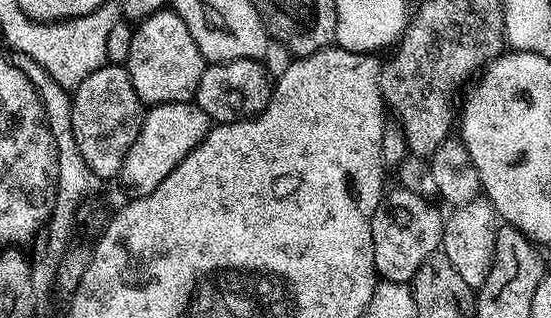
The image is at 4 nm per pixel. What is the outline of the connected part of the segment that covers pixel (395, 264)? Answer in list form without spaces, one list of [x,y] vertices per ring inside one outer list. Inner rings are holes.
[[[395,188],[395,191],[384,193],[383,200],[371,217],[371,231],[373,232],[373,260],[375,261],[375,273],[384,282],[405,282],[410,283],[415,277],[417,268],[429,255],[440,249],[443,240],[444,215],[439,215],[431,207],[432,203],[426,198],[421,198],[402,188]]]

